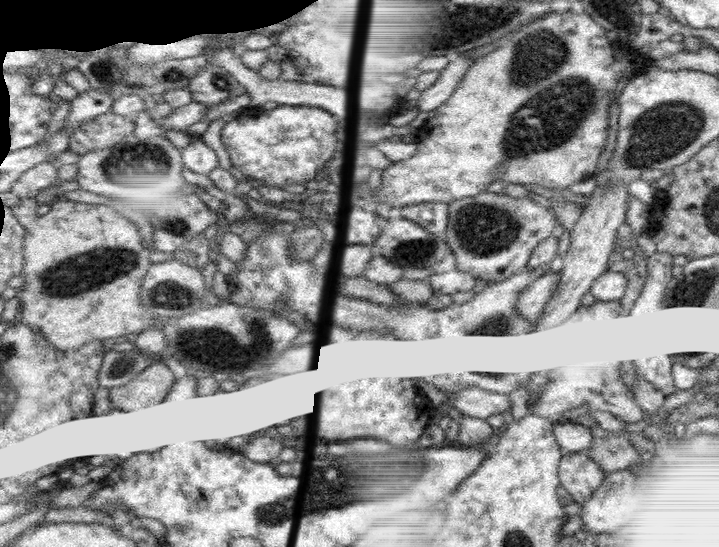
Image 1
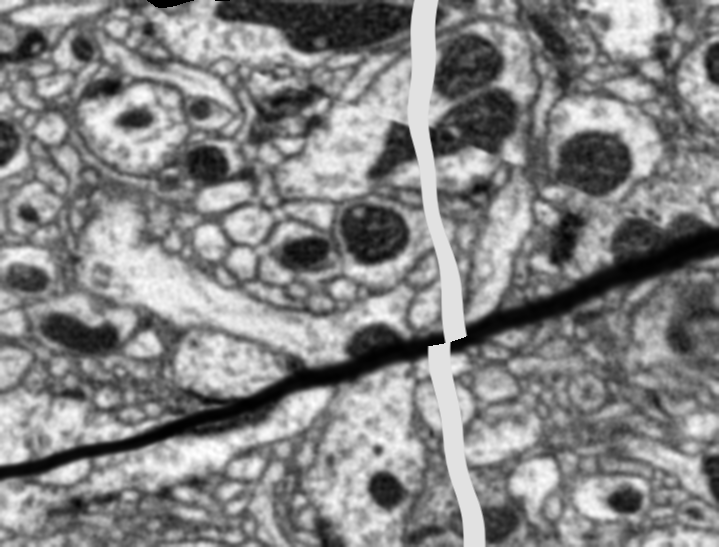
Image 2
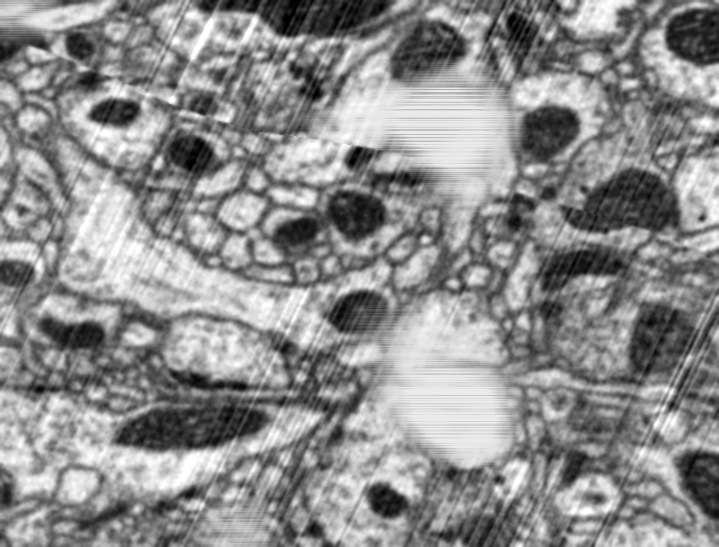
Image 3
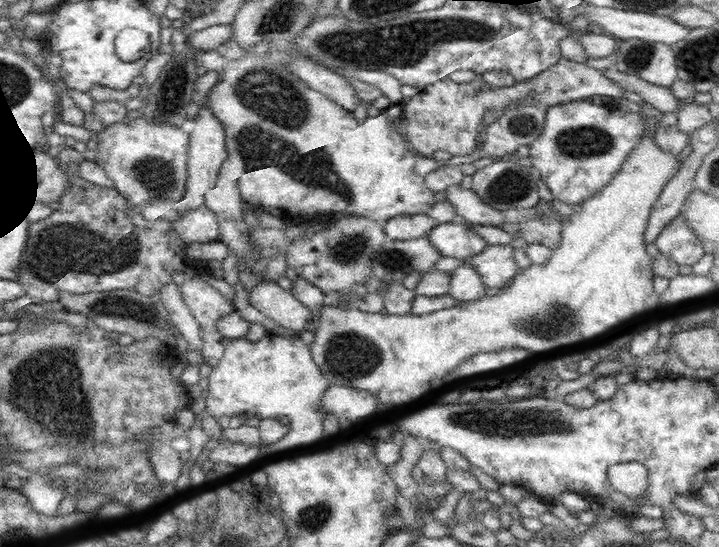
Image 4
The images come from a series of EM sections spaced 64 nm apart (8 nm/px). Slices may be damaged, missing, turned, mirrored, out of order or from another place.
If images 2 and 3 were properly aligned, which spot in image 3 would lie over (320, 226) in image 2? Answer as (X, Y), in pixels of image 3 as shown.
(303, 210)

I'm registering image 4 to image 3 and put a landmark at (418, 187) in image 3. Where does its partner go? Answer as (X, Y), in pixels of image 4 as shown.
(286, 225)

